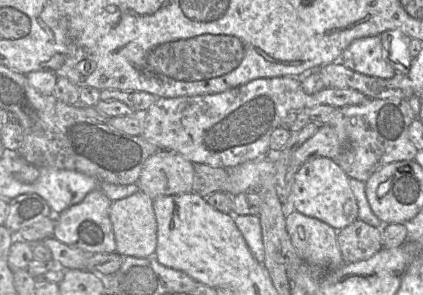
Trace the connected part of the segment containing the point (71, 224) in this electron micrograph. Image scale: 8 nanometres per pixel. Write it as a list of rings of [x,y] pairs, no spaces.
[[[100,188],[92,190],[82,202],[55,215],[53,237],[72,248],[91,254],[116,252],[116,240],[110,220],[112,202]]]

